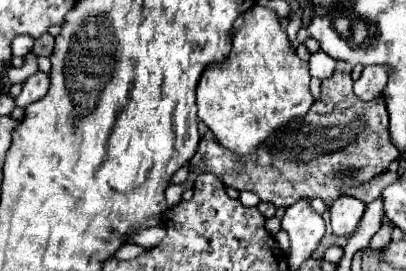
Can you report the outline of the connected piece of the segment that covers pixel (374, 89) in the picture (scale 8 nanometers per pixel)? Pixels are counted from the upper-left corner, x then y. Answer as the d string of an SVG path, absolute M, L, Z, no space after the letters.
M372 64L368 68L364 68L362 76L354 82L354 94L360 100L374 100L382 94L384 84L388 82L388 68L384 68L384 64Z

